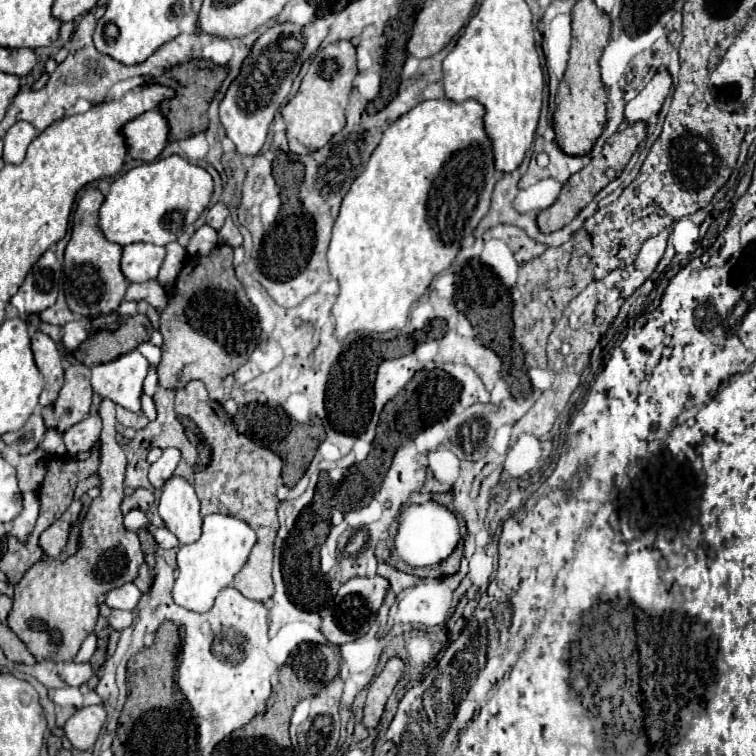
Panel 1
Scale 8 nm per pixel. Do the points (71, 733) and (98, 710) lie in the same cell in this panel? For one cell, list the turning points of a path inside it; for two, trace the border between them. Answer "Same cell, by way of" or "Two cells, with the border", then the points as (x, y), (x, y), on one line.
Same cell, by way of (92, 709)

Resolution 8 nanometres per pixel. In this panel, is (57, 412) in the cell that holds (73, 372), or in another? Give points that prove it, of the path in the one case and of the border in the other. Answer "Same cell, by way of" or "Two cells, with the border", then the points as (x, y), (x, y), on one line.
Same cell, by way of (68, 395)

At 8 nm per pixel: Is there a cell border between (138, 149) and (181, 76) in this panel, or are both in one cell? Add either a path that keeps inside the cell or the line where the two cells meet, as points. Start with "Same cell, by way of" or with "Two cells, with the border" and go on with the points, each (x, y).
Two cells, with the border (159, 108), (159, 110), (164, 114), (164, 117), (166, 117), (166, 119), (168, 120), (170, 139)

